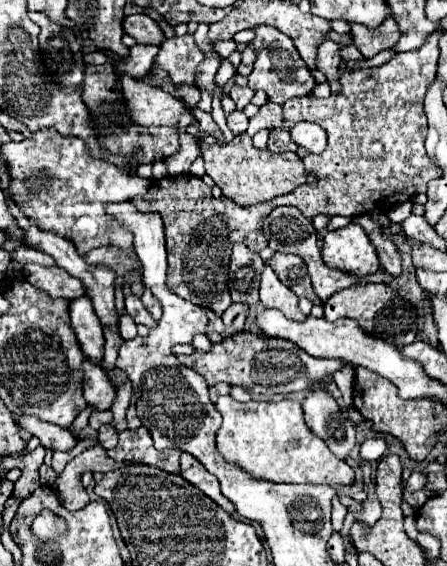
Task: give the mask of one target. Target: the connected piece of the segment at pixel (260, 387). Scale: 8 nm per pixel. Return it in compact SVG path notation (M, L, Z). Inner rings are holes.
M238 333L214 345L208 353L194 351L192 355L178 355L178 359L182 365L198 371L210 387L224 381L228 385L240 385L252 395L288 395L308 391L314 383L334 375L346 365L346 361L342 359L310 357L290 341L258 337L254 333Z

